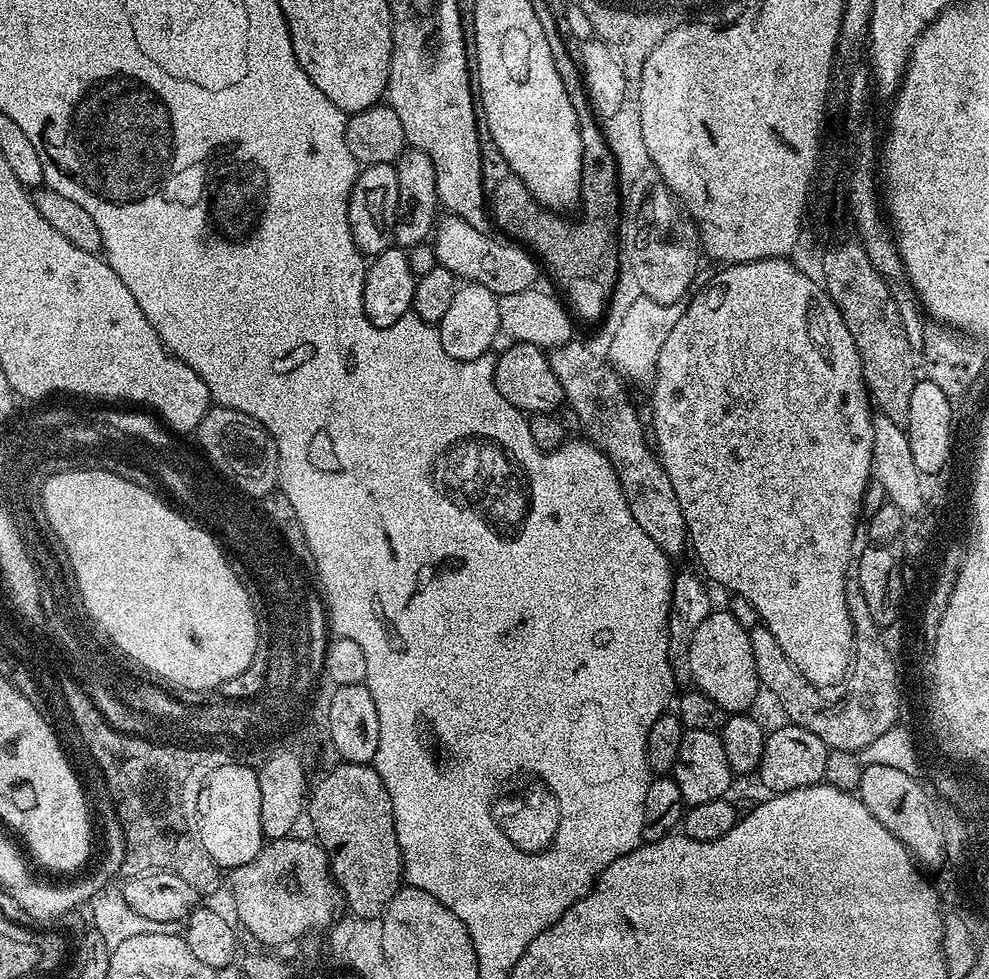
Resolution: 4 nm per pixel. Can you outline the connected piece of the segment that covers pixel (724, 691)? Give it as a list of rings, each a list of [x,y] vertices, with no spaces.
[[[714,610],[694,630],[694,642],[690,642],[690,674],[692,684],[720,707],[725,714],[744,714],[749,711],[754,696],[762,687],[756,667],[754,654],[750,650],[749,629],[738,626],[726,610]]]

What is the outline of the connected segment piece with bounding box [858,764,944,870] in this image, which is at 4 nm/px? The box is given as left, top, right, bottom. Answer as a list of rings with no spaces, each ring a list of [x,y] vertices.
[[[863,766],[868,772],[861,770],[861,782],[858,787],[860,801],[868,807],[870,814],[874,814],[874,818],[878,818],[878,822],[882,822],[882,826],[886,826],[886,830],[890,830],[890,834],[894,834],[894,838],[898,838],[898,842],[908,847],[921,869],[939,869],[944,862],[944,854],[938,851],[937,845],[943,842],[943,836],[936,834],[936,827],[930,825],[920,807],[920,796],[926,790],[925,785],[915,775],[893,772],[892,766]]]

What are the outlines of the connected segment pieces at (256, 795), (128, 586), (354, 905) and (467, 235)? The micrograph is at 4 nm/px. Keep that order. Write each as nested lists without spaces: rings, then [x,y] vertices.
[[[230,764],[206,777],[198,794],[198,832],[207,854],[221,870],[246,866],[266,843],[262,830],[262,793],[258,791],[256,774],[255,767]]]
[[[70,469],[68,472],[53,472],[39,489],[38,498],[44,503],[44,516],[48,519],[53,534],[60,539],[60,544],[68,555],[71,577],[80,575],[80,589],[88,599],[88,609],[96,615],[98,626],[103,626],[106,634],[112,635],[115,644],[120,644],[120,652],[126,654],[129,660],[151,672],[153,677],[159,678],[165,685],[194,691],[216,689],[227,680],[238,678],[251,666],[251,660],[255,658],[256,644],[259,642],[256,611],[252,609],[252,599],[246,594],[238,574],[232,569],[228,557],[224,555],[223,548],[207,527],[199,523],[191,524],[185,513],[176,511],[167,500],[161,500],[151,487],[135,479],[127,480],[104,469]]]
[[[340,762],[337,763],[337,765],[337,768],[334,769],[333,772],[326,773],[317,784],[315,782],[306,801],[306,816],[307,819],[312,819],[312,828],[316,831],[316,833],[314,833],[315,839],[328,856],[328,866],[332,870],[332,880],[336,887],[340,889],[346,908],[348,904],[347,911],[351,913],[351,915],[359,916],[362,919],[376,918],[383,913],[384,907],[390,902],[390,898],[394,898],[394,894],[402,887],[402,877],[404,875],[404,860],[400,857],[398,834],[396,833],[396,819],[394,818],[394,810],[390,802],[390,794],[372,764],[349,764],[347,762]]]
[[[441,215],[436,221],[434,229],[434,247],[436,249],[437,265],[446,270],[450,270],[461,281],[475,282],[486,287],[493,292],[496,297],[505,296],[506,294],[518,294],[518,290],[526,290],[533,287],[536,281],[536,268],[538,272],[538,261],[527,248],[515,243],[505,242],[503,239],[495,240],[492,236],[487,236],[487,231],[470,226],[457,216]]]

